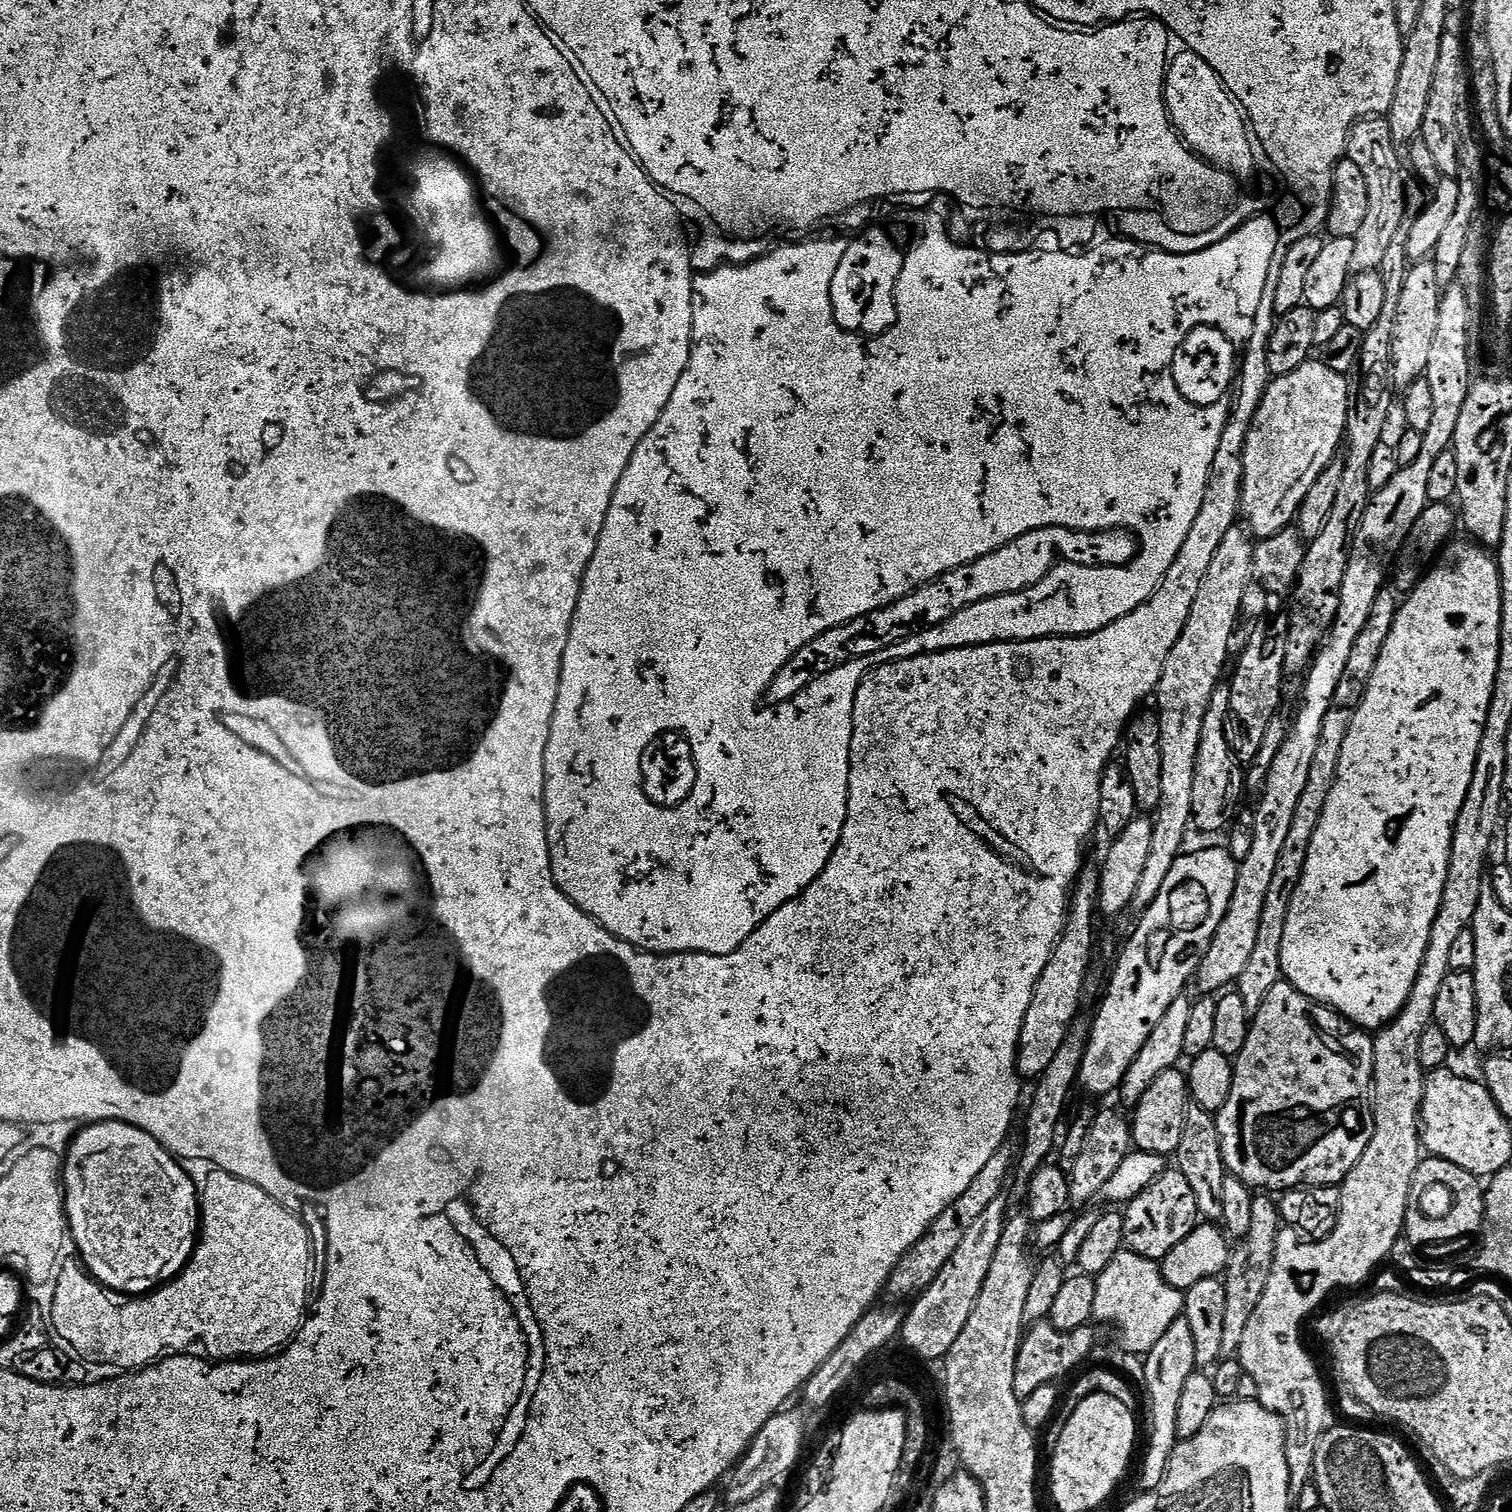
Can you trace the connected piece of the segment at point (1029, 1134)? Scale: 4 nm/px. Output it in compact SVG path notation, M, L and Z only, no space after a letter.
M1084 1018L1077 1019L1072 1026L1072 1031L1062 1042L1058 1054L1050 1061L1050 1066L1041 1074L1039 1080L1035 1081L1036 1093L1032 1096L1032 1105L1028 1108L1028 1117L1024 1120L1024 1145L1018 1148L1018 1159L1014 1164L1014 1184L1020 1190L1027 1189L1032 1176L1038 1174L1041 1167L1049 1163L1048 1155L1055 1153L1058 1148L1058 1136L1056 1131L1060 1128L1060 1123L1064 1120L1064 1107L1068 1104L1068 1095L1072 1092L1072 1087L1077 1087L1080 1079L1080 1067L1084 1051L1088 1045L1088 1034L1090 1031L1089 1021Z

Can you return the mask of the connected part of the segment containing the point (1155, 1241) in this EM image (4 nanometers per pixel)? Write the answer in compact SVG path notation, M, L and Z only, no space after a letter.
M1167 1170L1158 1179L1146 1186L1144 1190L1126 1204L1123 1209L1125 1222L1124 1243L1127 1251L1137 1252L1142 1258L1163 1262L1166 1254L1178 1246L1191 1232L1198 1227L1198 1217L1200 1216L1198 1202L1195 1200L1194 1191L1190 1188L1190 1183L1186 1182L1186 1177L1179 1170Z

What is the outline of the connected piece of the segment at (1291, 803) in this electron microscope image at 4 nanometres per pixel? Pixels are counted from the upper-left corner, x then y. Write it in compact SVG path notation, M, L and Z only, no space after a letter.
M1460 286L1445 288L1438 306L1438 330L1434 330L1430 362L1424 371L1434 398L1434 418L1430 421L1429 428L1423 432L1422 450L1419 451L1418 458L1409 465L1399 467L1385 488L1376 490L1369 499L1362 526L1352 543L1346 574L1342 577L1338 614L1328 631L1328 639L1321 644L1319 652L1312 659L1312 665L1303 677L1304 701L1301 702L1296 716L1294 712L1288 737L1282 742L1282 750L1278 750L1278 758L1274 758L1263 789L1259 793L1260 805L1255 805L1254 808L1255 831L1250 854L1239 861L1230 906L1222 922L1218 922L1218 930L1202 958L1200 967L1196 969L1194 984L1201 988L1201 993L1216 994L1235 985L1242 970L1246 970L1248 959L1254 951L1258 926L1262 923L1262 905L1266 902L1266 893L1269 892L1270 882L1274 879L1274 870L1278 870L1278 854L1282 854L1282 846L1294 819L1294 809L1298 806L1298 798L1302 798L1306 777L1310 774L1310 766L1314 762L1314 753L1318 751L1318 738L1322 734L1326 710L1330 710L1334 690L1338 690L1338 682L1342 674L1346 674L1346 662L1354 651L1354 642L1358 642L1358 634L1362 634L1362 629L1366 627L1374 601L1389 583L1390 565L1407 540L1414 522L1418 522L1418 514L1422 514L1422 510L1429 505L1427 487L1430 470L1442 453L1452 447L1454 430L1458 430L1458 414L1462 414L1462 402L1466 402L1470 383L1468 345L1469 305L1466 294Z

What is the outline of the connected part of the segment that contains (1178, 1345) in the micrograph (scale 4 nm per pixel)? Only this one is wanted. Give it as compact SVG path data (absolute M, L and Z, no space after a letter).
M1186 1318L1175 1320L1170 1330L1166 1330L1166 1334L1158 1338L1158 1343L1148 1351L1143 1360L1144 1388L1152 1399L1152 1437L1148 1440L1144 1461L1140 1464L1141 1493L1155 1492L1166 1474L1178 1443L1178 1402L1182 1399L1186 1378L1190 1378L1190 1374L1198 1368L1194 1358L1194 1333L1190 1330L1190 1322Z

